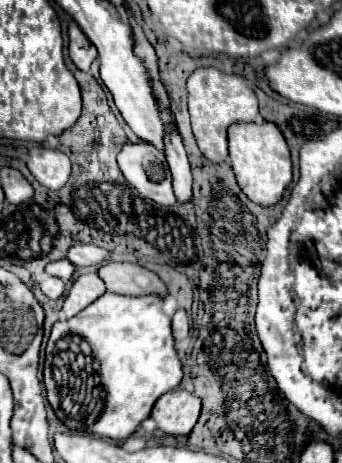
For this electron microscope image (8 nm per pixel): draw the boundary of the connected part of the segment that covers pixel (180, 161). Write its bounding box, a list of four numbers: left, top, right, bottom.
[166,135,192,203]

